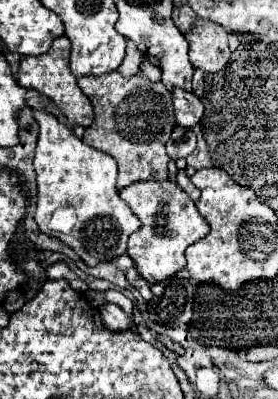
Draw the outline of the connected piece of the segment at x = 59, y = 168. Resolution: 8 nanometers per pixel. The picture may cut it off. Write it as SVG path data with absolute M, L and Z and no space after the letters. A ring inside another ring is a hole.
M35 111L33 113L39 125L39 139L35 149L35 175L37 175L37 209L35 221L39 231L61 239L69 245L89 267L95 267L101 261L111 261L127 251L127 239L133 231L141 227L137 215L119 199L119 191L115 187L117 179L117 163L111 155L101 153L89 145L85 145L73 131L61 125L51 113ZM71 205L77 209L77 223L71 233L51 231L47 227L49 215L57 207Z

